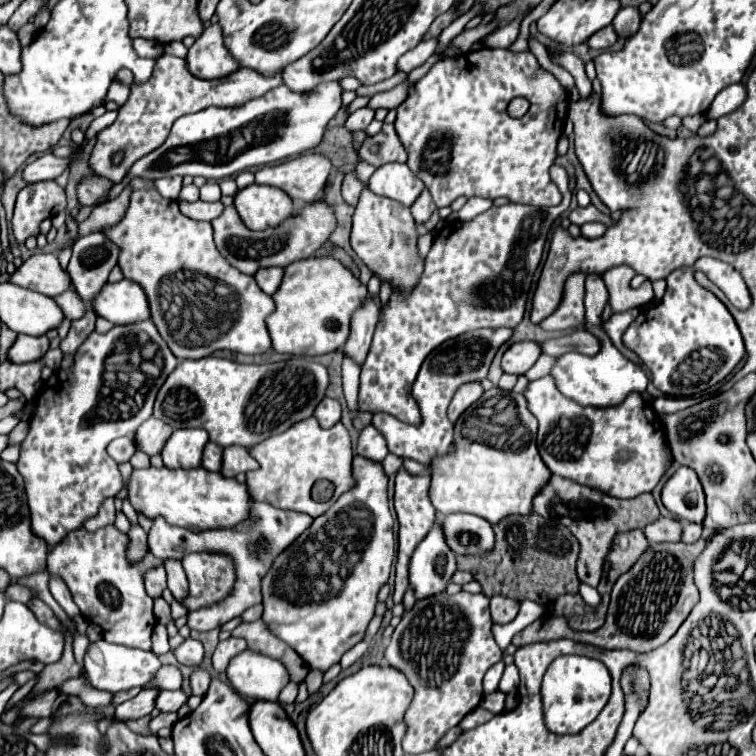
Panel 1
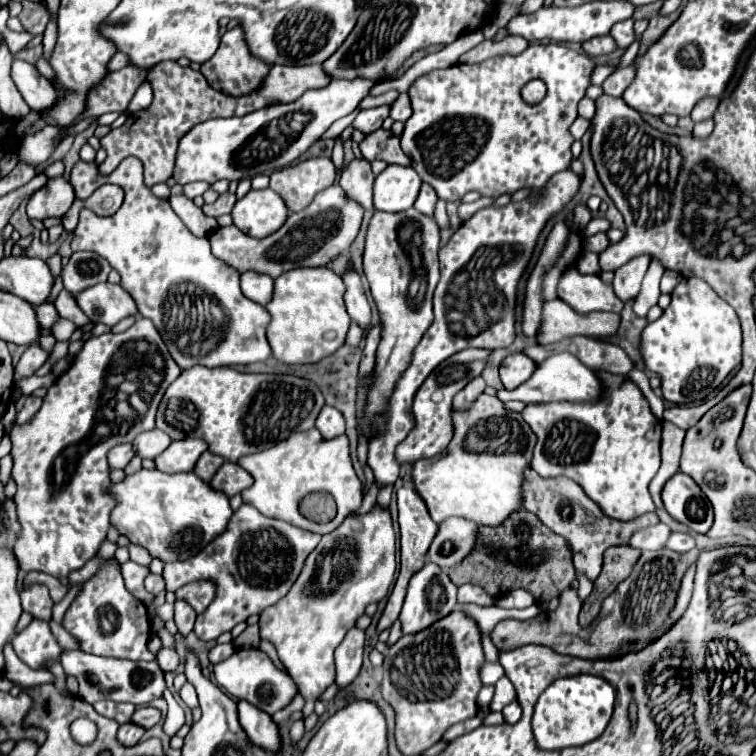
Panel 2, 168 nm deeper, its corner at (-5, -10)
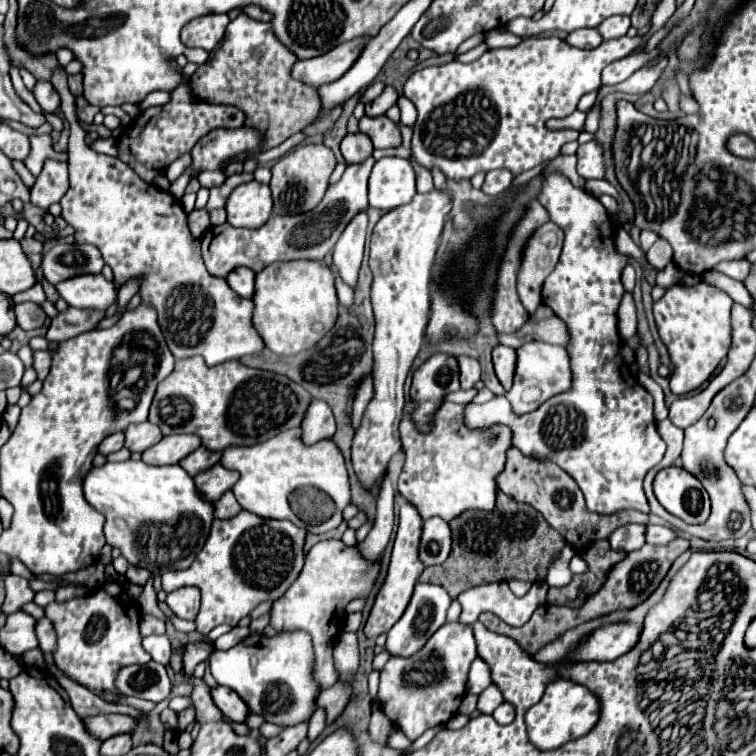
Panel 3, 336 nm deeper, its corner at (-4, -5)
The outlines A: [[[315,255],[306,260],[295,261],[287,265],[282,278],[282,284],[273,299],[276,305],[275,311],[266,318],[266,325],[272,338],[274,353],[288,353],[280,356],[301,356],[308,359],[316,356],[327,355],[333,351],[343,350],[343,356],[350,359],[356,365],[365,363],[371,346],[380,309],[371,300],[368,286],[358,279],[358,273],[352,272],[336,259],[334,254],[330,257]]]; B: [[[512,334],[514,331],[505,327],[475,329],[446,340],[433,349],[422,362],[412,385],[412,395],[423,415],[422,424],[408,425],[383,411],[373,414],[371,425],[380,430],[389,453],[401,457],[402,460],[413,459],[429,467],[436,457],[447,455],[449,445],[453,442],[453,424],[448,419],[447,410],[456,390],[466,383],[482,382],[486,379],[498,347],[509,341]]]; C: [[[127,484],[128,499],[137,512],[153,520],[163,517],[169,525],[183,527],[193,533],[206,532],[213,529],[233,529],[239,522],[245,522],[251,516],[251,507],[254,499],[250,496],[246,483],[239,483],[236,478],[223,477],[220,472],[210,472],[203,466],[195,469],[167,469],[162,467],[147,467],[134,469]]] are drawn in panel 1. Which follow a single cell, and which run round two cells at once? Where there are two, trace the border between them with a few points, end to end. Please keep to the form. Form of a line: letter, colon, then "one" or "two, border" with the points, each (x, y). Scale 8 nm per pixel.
A: two, border (370, 300), (368, 299), (352, 315), (348, 338), (343, 345), (343, 349)
B: one
C: one

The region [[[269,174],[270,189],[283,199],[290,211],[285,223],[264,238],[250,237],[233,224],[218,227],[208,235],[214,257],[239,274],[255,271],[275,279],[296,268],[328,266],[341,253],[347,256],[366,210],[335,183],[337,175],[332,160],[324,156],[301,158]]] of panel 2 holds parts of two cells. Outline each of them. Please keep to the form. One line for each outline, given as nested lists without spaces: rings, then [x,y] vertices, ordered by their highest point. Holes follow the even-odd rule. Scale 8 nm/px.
[[[301,158],[290,166],[272,170],[270,189],[283,199],[290,212],[299,212],[313,202],[320,191],[335,184],[335,166],[330,158]]]
[[[335,183],[320,191],[313,202],[299,212],[290,212],[285,223],[272,235],[255,238],[243,233],[237,226],[218,227],[208,235],[214,257],[225,262],[239,274],[255,271],[275,279],[296,268],[315,268],[335,263],[337,255],[348,255],[351,243],[359,233],[363,221],[363,206],[347,197],[343,188]]]

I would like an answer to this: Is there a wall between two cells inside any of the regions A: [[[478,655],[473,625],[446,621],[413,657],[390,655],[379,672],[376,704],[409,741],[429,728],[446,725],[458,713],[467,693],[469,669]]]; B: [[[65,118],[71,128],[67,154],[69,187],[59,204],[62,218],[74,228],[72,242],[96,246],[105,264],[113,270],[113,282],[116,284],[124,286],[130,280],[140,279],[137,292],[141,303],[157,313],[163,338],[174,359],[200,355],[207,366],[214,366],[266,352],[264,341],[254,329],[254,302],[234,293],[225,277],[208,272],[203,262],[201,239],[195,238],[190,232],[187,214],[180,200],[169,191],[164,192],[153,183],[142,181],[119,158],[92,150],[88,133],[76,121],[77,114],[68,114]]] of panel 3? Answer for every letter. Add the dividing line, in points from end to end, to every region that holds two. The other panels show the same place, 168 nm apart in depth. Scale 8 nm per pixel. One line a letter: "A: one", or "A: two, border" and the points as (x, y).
A: one
B: one

